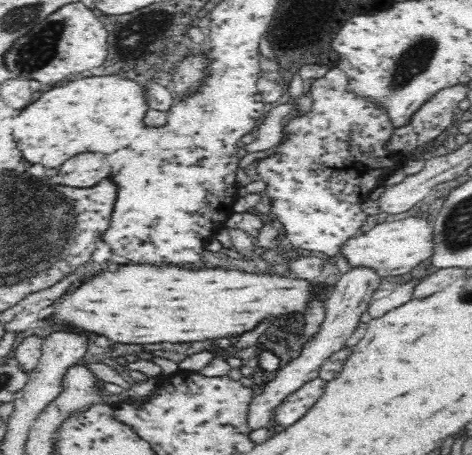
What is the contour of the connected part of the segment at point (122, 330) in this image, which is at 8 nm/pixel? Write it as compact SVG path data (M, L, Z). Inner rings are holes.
M130 264L130 266L122 266L116 272L102 272L98 276L94 276L92 280L88 280L86 284L82 284L78 290L66 294L62 298L62 302L56 304L56 312L54 318L56 322L64 322L66 326L72 326L76 330L84 330L84 332L96 332L102 336L108 336L114 342L122 342L122 344L156 344L156 342L200 342L200 340L212 340L212 338L226 338L226 336L238 336L242 332L250 332L252 328L256 328L262 320L274 316L274 318L288 318L290 314L296 312L304 312L306 304L314 298L314 284L306 282L306 280L298 280L298 278L286 278L286 276L268 276L268 274L250 274L250 272L240 272L240 270L222 270L222 268L208 268L208 270L184 270L184 268L176 268L176 266L152 266L152 264Z

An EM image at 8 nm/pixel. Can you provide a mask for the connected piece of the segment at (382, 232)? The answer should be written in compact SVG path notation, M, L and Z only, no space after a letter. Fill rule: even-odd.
M410 216L404 220L376 224L368 232L358 234L341 247L340 257L346 258L352 266L370 266L380 276L398 276L416 268L422 260L434 252L434 229L426 218Z

